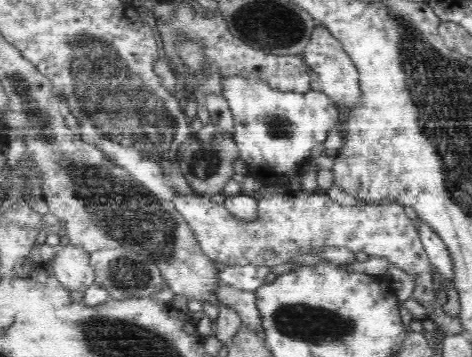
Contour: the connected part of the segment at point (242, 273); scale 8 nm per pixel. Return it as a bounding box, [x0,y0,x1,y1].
[220,264,272,291]

